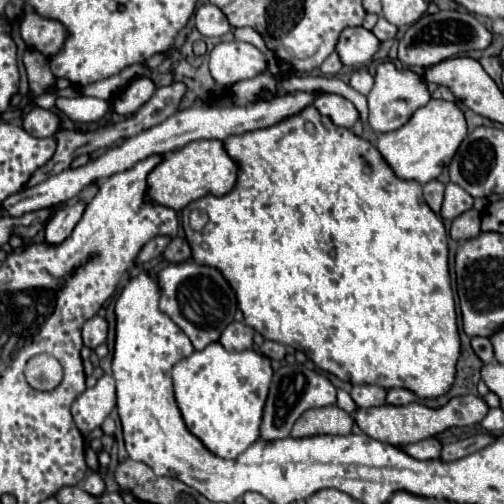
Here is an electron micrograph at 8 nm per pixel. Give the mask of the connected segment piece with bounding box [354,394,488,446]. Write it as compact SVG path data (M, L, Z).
M454 396L444 404L442 408L428 408L424 404L412 402L406 406L376 406L376 408L358 408L354 414L356 424L360 426L362 432L366 432L370 438L392 444L392 446L408 446L414 442L420 442L424 438L432 438L452 426L472 426L478 424L488 412L488 406L480 396Z

